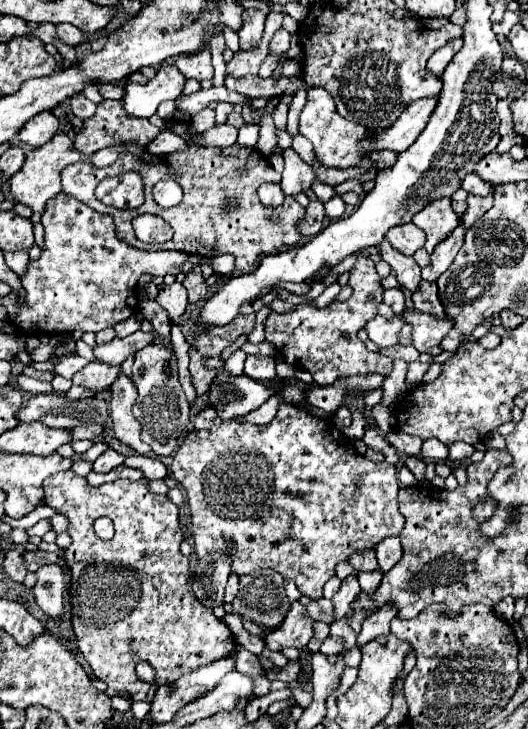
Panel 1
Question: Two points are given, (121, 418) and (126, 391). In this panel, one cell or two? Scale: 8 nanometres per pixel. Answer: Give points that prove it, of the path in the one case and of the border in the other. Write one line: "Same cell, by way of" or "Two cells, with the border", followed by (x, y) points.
Same cell, by way of (124, 405)

